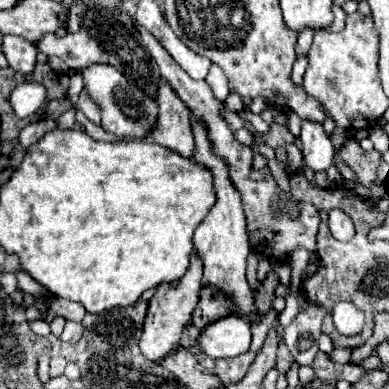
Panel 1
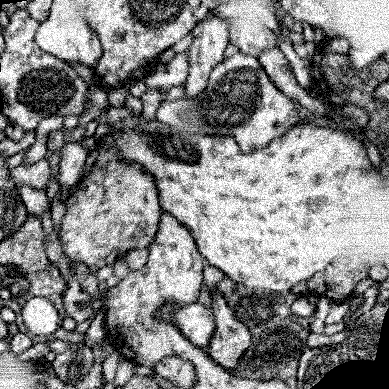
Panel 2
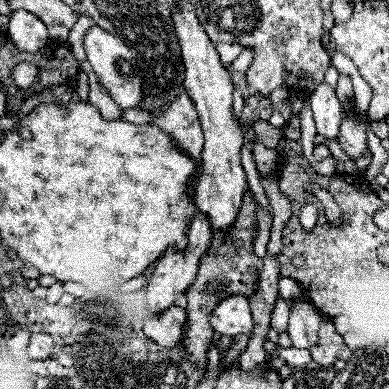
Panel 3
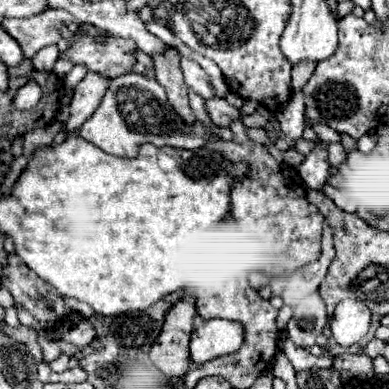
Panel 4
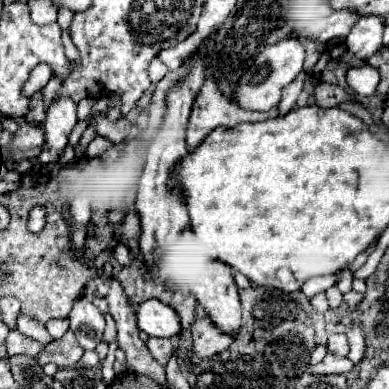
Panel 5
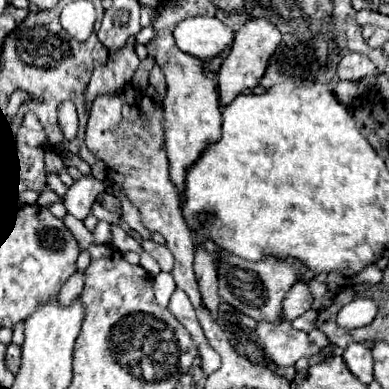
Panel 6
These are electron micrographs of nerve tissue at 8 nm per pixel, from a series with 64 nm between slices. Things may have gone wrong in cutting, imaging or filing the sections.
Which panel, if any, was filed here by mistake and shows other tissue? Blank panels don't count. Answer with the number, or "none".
none

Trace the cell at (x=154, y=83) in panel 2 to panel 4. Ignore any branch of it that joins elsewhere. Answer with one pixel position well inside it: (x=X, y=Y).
(x=195, y=76)

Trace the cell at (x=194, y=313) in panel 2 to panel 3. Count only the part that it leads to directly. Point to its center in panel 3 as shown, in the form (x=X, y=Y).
(x=233, y=318)

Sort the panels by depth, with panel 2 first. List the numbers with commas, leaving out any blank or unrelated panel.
2, 4, 6, 1, 5, 3

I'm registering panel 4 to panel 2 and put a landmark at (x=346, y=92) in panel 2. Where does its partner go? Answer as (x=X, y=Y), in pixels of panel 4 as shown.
(x=31, y=120)

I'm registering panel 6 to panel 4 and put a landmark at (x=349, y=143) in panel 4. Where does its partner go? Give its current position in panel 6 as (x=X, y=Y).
(x=48, y=199)

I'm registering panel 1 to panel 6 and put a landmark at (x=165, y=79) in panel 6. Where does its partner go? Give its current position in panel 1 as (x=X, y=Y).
(x=249, y=286)

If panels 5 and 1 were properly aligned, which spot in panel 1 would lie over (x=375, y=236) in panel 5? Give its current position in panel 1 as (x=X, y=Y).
(x=19, y=269)

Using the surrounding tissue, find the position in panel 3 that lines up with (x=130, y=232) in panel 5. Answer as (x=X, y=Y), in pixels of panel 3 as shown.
(x=253, y=228)

